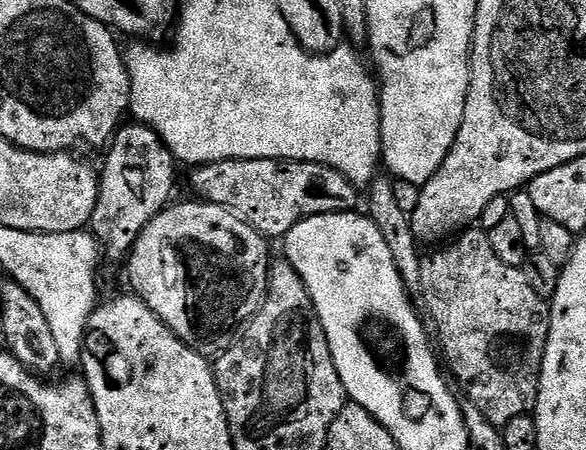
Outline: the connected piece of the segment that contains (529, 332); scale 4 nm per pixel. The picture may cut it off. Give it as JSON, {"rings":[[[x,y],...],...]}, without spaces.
{"rings":[[[480,227],[466,229],[456,239],[450,240],[448,244],[438,249],[441,249],[438,253],[433,253],[430,257],[428,254],[421,262],[421,297],[429,307],[434,323],[437,324],[437,337],[441,340],[441,347],[445,351],[445,357],[449,360],[449,365],[453,368],[453,373],[457,376],[458,383],[465,388],[465,393],[469,396],[466,397],[468,404],[479,407],[479,411],[483,411],[483,415],[487,415],[490,423],[498,427],[511,423],[511,419],[515,419],[524,413],[532,414],[537,407],[537,393],[541,390],[541,368],[547,351],[547,343],[549,342],[550,302],[546,298],[539,296],[535,291],[535,287],[531,287],[524,268],[516,269],[511,267],[507,263],[503,263],[503,259],[499,259],[499,255],[495,255],[495,250],[491,248],[491,239],[488,232]]]}

